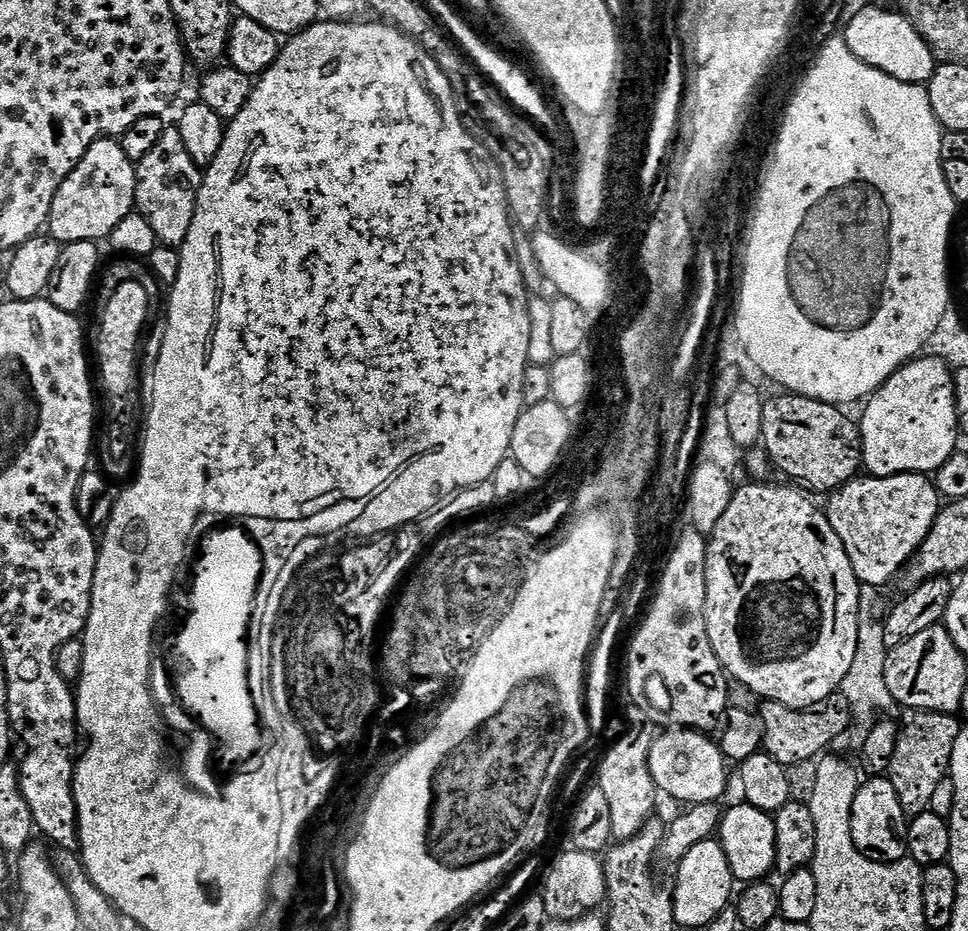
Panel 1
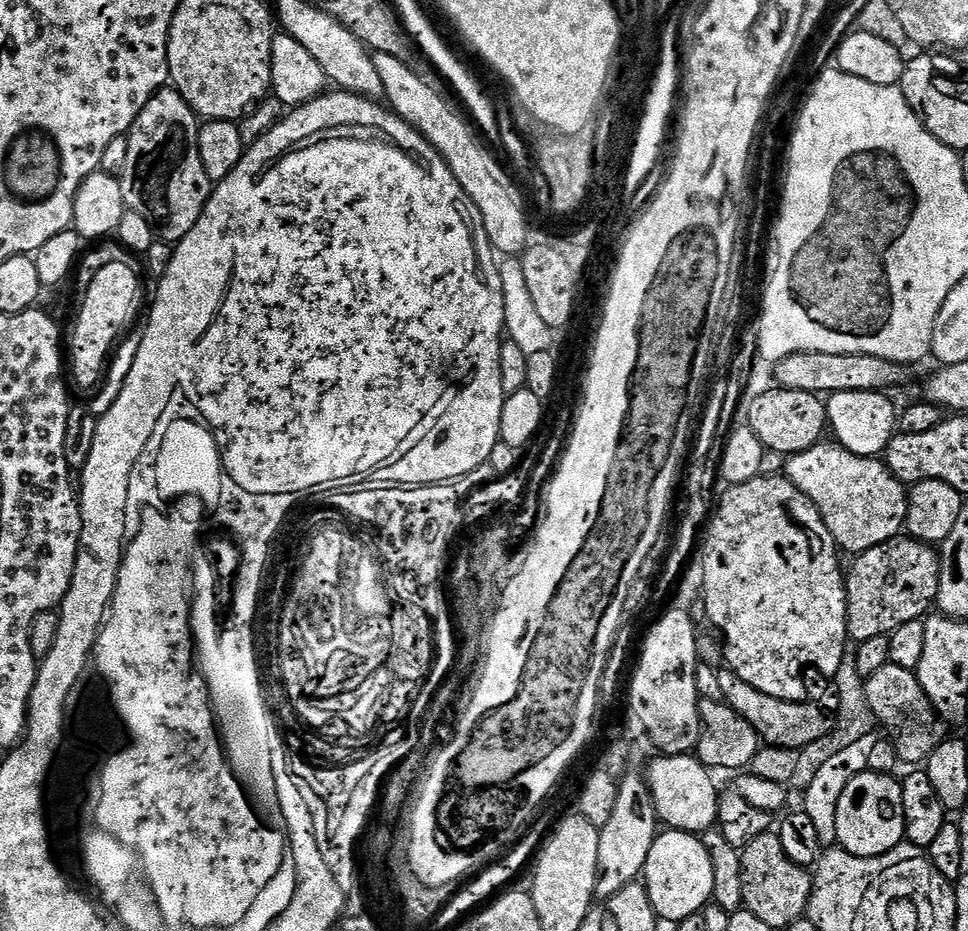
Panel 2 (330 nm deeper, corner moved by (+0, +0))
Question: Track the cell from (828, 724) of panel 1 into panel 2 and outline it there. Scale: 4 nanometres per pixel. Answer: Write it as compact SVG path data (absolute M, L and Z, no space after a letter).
M720 670L717 676L727 704L735 712L742 714L742 718L746 718L750 726L754 726L754 730L765 745L799 750L818 742L826 734L830 734L836 722L837 709L833 705L831 708L828 704L808 704L809 702L798 700L770 698L770 694L762 694L762 690L754 690L750 682L742 682L742 678L738 678L738 674L730 670Z

